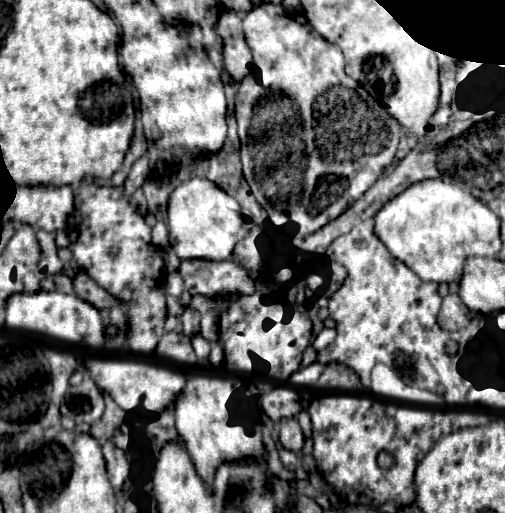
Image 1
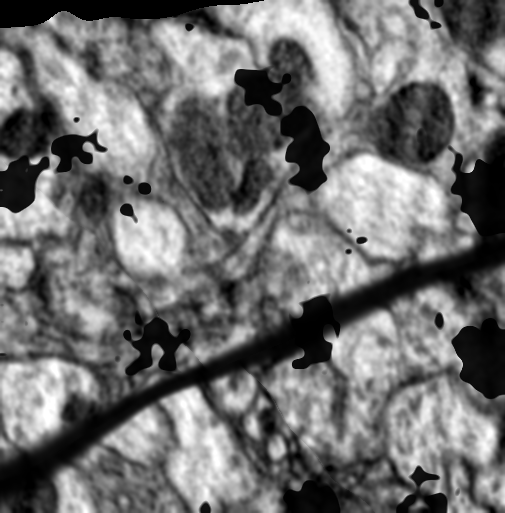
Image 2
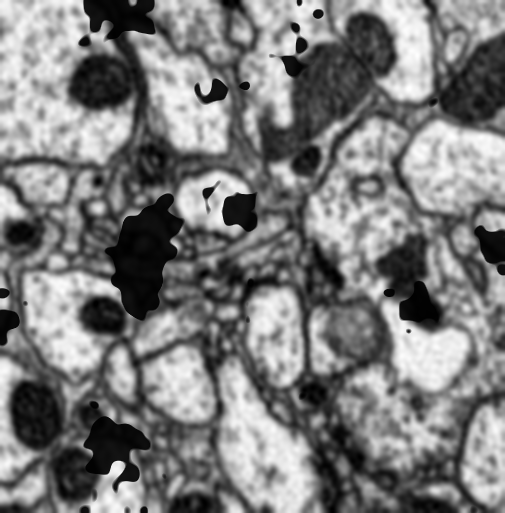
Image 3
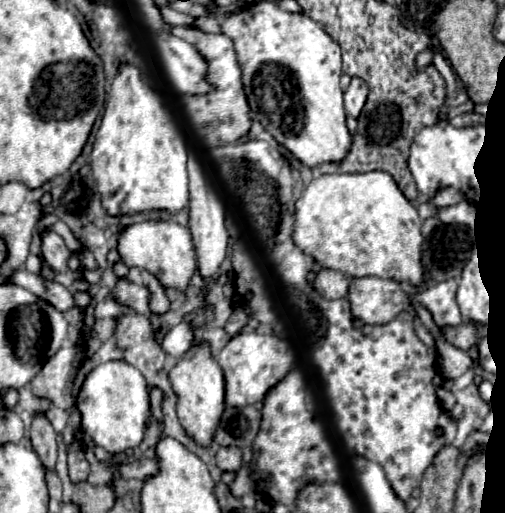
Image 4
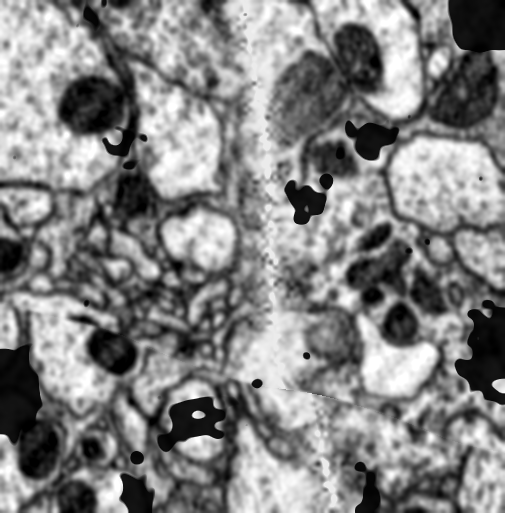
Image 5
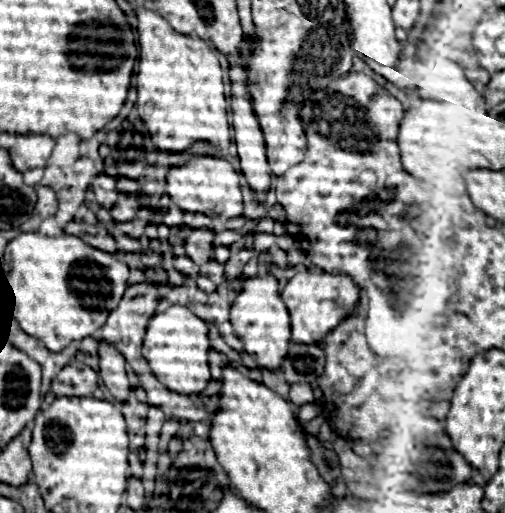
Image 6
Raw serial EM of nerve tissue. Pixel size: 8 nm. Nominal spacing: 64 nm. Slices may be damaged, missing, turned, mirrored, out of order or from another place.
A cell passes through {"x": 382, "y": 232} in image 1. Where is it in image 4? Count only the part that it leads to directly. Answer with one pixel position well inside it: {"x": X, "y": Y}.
{"x": 358, "y": 222}

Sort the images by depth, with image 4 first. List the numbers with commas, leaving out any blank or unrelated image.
4, 6, 5, 3, 2, 1

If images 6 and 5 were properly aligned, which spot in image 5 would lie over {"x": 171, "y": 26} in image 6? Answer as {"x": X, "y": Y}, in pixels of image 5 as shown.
{"x": 173, "y": 86}

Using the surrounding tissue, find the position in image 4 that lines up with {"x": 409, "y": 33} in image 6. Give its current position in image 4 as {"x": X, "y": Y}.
{"x": 354, "y": 118}

